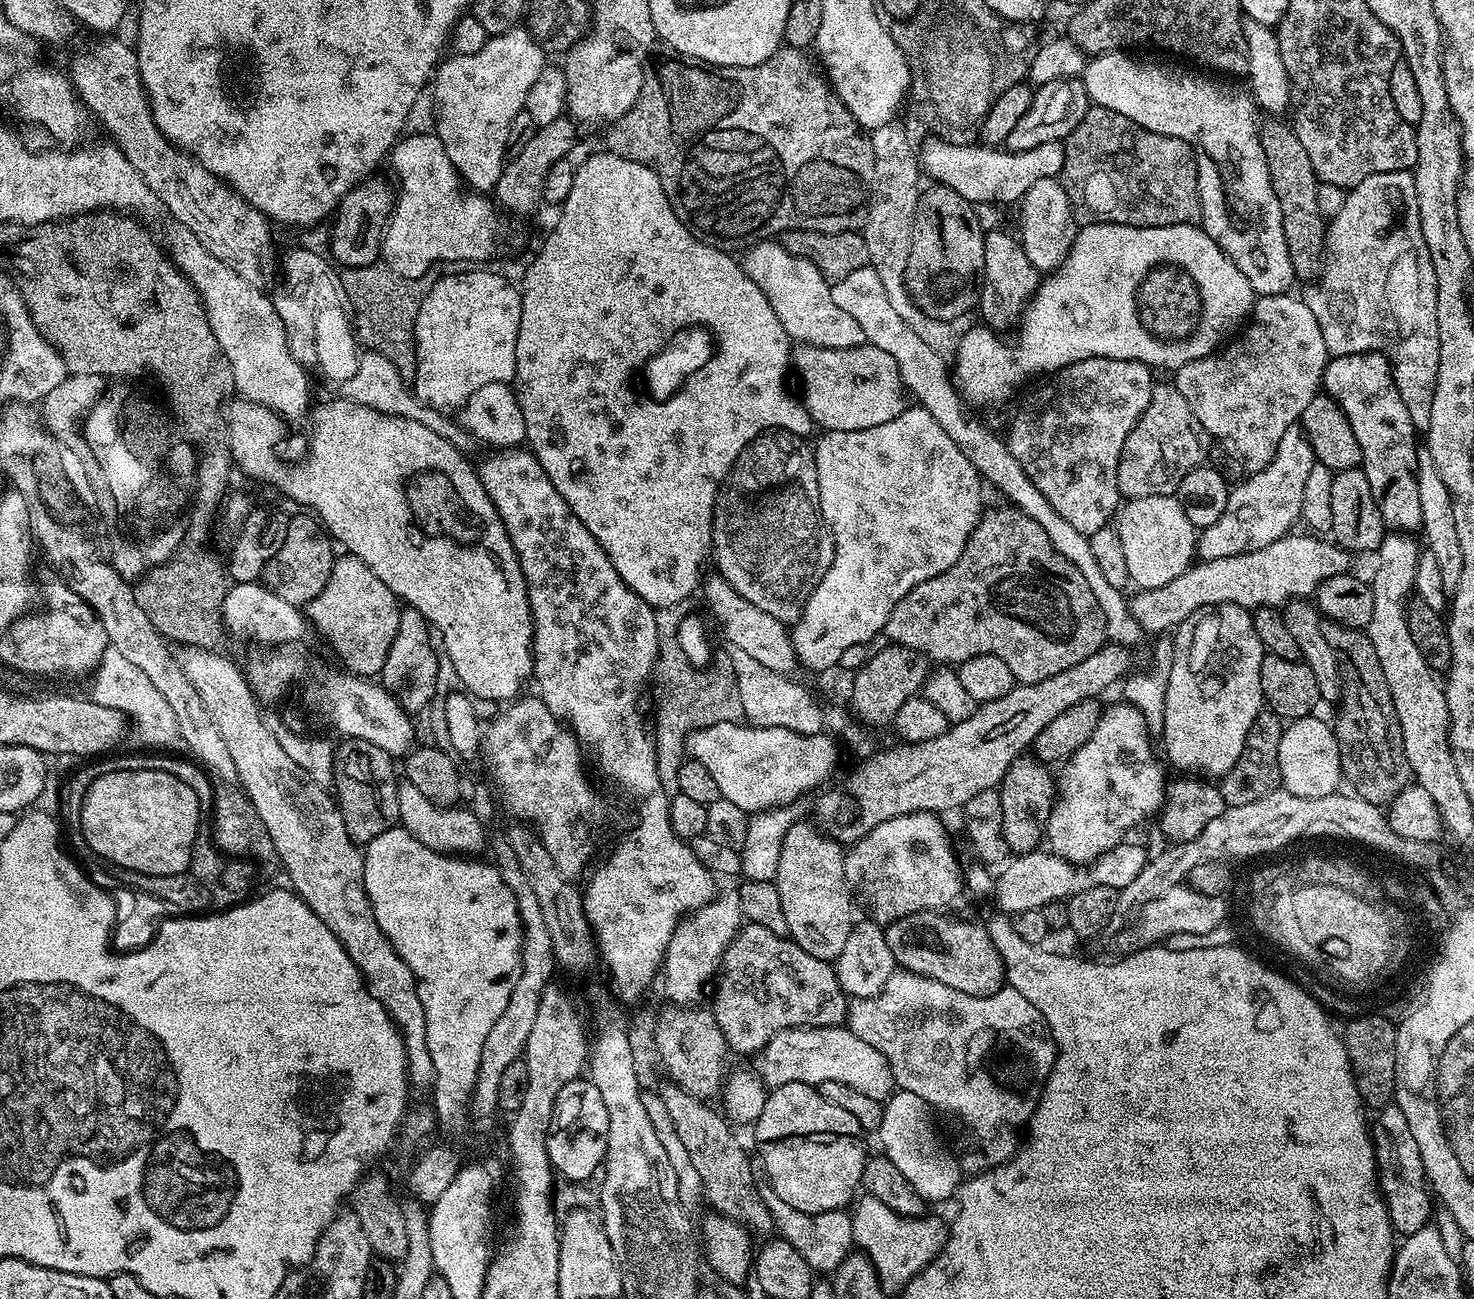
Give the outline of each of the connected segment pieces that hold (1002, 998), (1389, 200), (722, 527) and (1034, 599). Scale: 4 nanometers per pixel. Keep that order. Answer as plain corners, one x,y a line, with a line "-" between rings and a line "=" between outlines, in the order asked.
896,970
878,995
853,999
849,1003
846,1027
888,1059
899,1091
918,1094
918,1098
931,1104
933,1109
940,1111
941,1108
968,1124
989,1165
1003,1164
1016,1155
1018,1136
1016,1140
1012,1128
1027,1125
1056,1061
1056,1043
1048,1032
1047,1022
1018,990
1005,986
989,996
971,996
934,978
=
1411,171
1387,172
1386,174
1370,174
1370,178
1362,178
1358,186
1347,189
1342,210
1331,217
1324,237
1324,258
1319,276
1307,285
1302,298
1310,306
1310,314
1318,318
1318,330
1322,330
1322,342
1326,342
1329,357
1349,356
1359,352
1383,352
1394,369
1396,385
1402,394
1402,402
1406,402
1406,410
1410,410
1410,418
1417,430
1427,430
1430,426
1430,409
1434,403
1434,386
1438,378
1438,286
1434,278
1434,262
1430,262
1430,250
1426,250
1426,238
1422,238
1422,218
1418,214
1418,190
1416,177
=
765,434
759,440
747,444
738,454
734,466
728,471
728,478
716,495
712,511
712,546
714,564
719,575
746,602
766,610
786,626
796,623
808,596
822,582
832,561
832,534
820,514
820,491
816,481
814,452
807,443
793,442
784,438
779,444
775,435
=
1011,506
1003,507
996,508
993,512
985,511
981,515
958,562
954,562
954,566
950,566
950,570
946,570
926,582
916,584
914,590
910,590
910,594
906,594
906,598
902,598
902,602
898,602
898,606
894,606
894,610
890,610
890,618
886,622
883,635
889,636
887,639
891,643
901,644
910,650
920,652
927,656
929,661
940,666
958,666
970,658
978,658
978,654
994,654
998,658
1002,658
1002,662
1006,662
1006,666
1010,666
1010,674
1016,676
1017,684
1033,684
1042,682
1042,678
1062,674
1062,670
1070,670
1070,666
1078,666
1078,662
1090,658
1090,654
1094,654
1104,647
1108,640
1106,618
1102,614
1102,610
1098,610
1098,602
1095,600
1094,593
1090,590
1090,585
1086,582
1082,570
1078,570
1078,566
1074,566
1066,558
1062,558
1062,554
1058,554
1058,550
1054,550
1046,530
1042,530
1042,526
1038,526
1038,522
1034,522
1034,518
1030,518
1025,512
1019,512
1017,508

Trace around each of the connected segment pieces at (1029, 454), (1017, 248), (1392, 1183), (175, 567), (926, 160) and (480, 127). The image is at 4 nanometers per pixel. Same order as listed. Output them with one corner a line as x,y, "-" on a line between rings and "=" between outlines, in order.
1091,356
1082,362
1074,362
1055,373
1020,409
1006,431
1009,450
1018,458
1022,470
1042,490
1042,498
1084,536
1092,536
1098,530
1109,527
1122,504
1118,486
1118,462
1122,458
1122,446
1130,430
1142,418
1148,400
1152,397
1154,380
1151,380
1147,364
1133,360
1115,360
=
989,231
984,238
984,270
978,313
984,319
981,321
993,330
1008,328
1012,323
1015,325
1023,317
1042,279
1030,258
1026,258
1026,250
1019,239
1004,231
=
1395,1102
1387,1104
1375,1113
1376,1121
1370,1124
1372,1147
1376,1150
1376,1174
1380,1194
1388,1206
1388,1217
1393,1233
1407,1237
1430,1224
1434,1216
1434,1196
1422,1166
1422,1154
1418,1154
1418,1142
1406,1122
1406,1114
=
205,550
201,555
177,555
157,568
149,567
135,585
138,606
142,606
146,618
173,645
212,650
217,647
220,632
225,631
222,613
230,580
221,558
211,554
=
928,138
924,145
919,145
918,155
920,157
920,167
925,177
929,176
929,181
944,184
950,190
962,194
972,205
991,204
1001,206
1000,204
1012,204
1023,200
1026,190
1034,186
1042,178
1059,177
1062,166
1064,165
1064,145
1061,141
1043,143
1032,150
1025,152
1012,152
1005,150
1000,146
985,146
980,142
971,142
969,144
952,144
950,141
=
517,26
511,28
506,34
489,38
477,53
449,55
435,69
436,127
434,127
434,133
441,140
446,155
455,166
461,181
473,193
488,194
496,187
506,163
510,122
514,122
516,115
524,111
526,94
530,94
530,86
534,86
534,82
538,82
538,78
544,73
546,61
544,61
543,50
545,51
527,27

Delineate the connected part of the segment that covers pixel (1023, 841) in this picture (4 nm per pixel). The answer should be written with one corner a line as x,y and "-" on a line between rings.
1025,754
1014,758
1010,770
998,785
1002,802
1002,834
1006,837
1009,853
1021,856
1037,851
1045,843
1048,819
1058,796
1058,780
1053,769
1035,755

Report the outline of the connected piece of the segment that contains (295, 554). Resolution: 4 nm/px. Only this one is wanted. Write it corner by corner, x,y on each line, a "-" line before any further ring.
312,514
292,516
282,541
281,549
270,559
263,572
262,583
274,590
278,598
297,606
307,606
311,600
322,594
322,588
330,578
334,559
334,541
327,528

